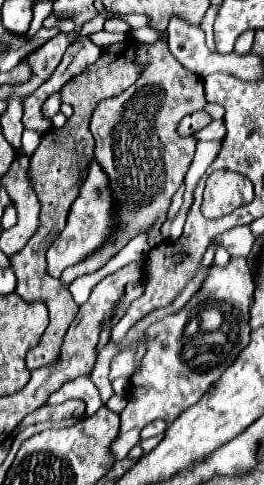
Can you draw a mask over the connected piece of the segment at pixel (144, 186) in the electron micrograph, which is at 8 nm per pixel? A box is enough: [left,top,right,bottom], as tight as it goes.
[60,42,206,286]

